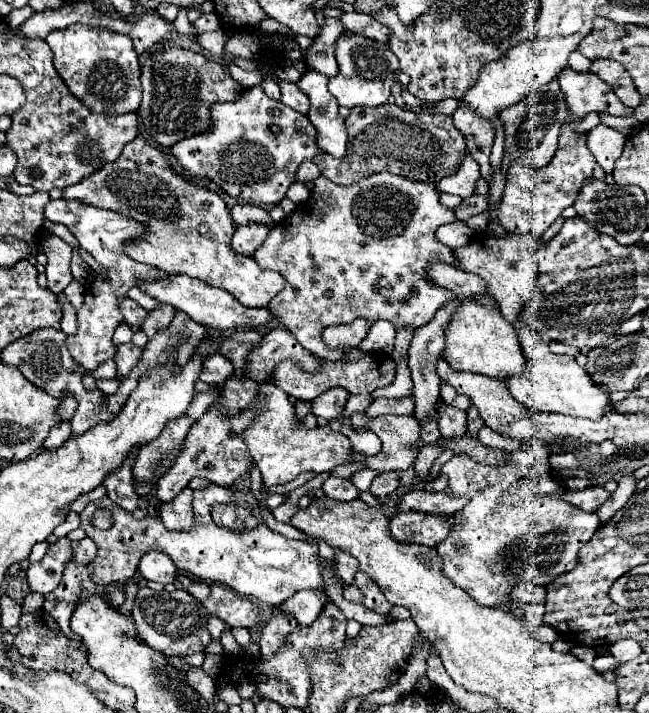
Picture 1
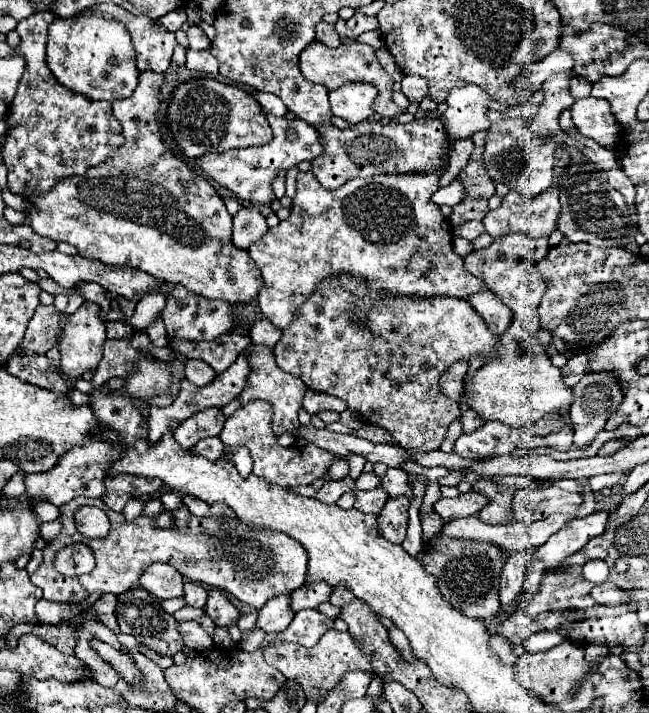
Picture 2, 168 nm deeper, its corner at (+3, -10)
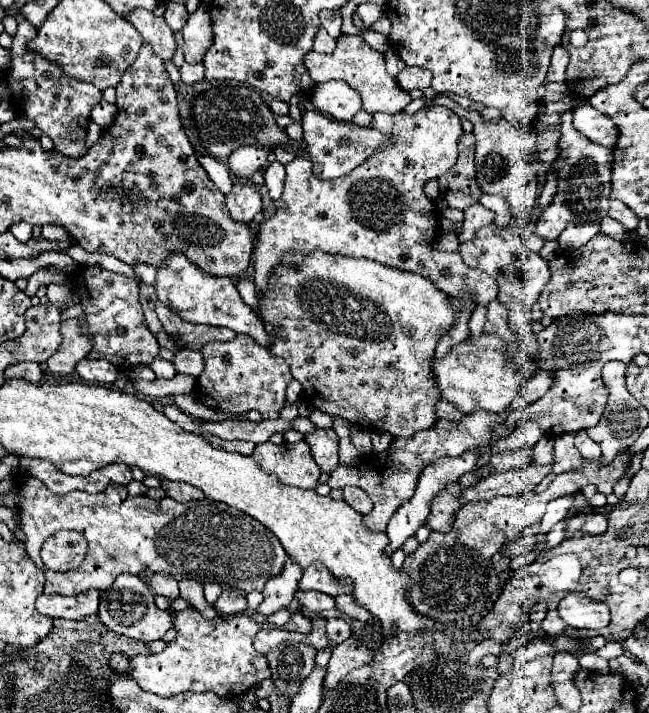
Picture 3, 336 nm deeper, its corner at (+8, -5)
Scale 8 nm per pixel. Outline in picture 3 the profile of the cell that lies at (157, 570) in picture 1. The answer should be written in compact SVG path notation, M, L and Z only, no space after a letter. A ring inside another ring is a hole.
M152 573L148 575L148 585L156 595L164 595L168 599L178 597L178 581L166 573Z

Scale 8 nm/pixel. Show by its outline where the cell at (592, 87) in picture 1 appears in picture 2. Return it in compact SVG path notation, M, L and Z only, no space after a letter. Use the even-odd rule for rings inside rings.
M581 98L575 100L571 110L571 118L575 128L587 136L599 142L605 148L613 148L619 134L619 124L615 116L611 114L611 106L603 98Z

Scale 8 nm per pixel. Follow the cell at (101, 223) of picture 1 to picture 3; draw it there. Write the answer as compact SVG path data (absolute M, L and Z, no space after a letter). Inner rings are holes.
M76 319L62 323L62 337L64 337L64 341L62 341L60 349L46 361L46 365L52 373L68 375L74 371L76 363L88 355L92 341L88 335L82 333Z

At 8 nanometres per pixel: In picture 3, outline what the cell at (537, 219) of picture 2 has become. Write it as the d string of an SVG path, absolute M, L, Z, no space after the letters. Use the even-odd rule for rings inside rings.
M480 203L470 205L470 207L464 211L464 215L466 215L466 219L464 219L462 231L458 233L460 243L472 239L474 233L476 233L476 229L480 229L480 227L484 227L484 225L490 225L490 223L494 221L494 213L492 213L490 209L486 209L486 207L482 207Z

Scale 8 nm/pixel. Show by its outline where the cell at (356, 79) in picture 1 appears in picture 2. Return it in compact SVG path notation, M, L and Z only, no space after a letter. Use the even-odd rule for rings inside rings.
M345 82L341 88L329 92L333 114L349 124L359 124L373 116L375 100L377 90L367 82Z

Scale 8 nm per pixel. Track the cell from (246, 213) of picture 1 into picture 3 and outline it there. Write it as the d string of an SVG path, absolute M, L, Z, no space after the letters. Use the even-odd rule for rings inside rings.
M198 155L198 161L200 161L200 165L206 169L208 177L216 183L216 187L220 187L224 195L228 195L228 191L230 191L232 185L234 185L228 167L226 167L222 161L218 161L216 157L212 157L212 155Z

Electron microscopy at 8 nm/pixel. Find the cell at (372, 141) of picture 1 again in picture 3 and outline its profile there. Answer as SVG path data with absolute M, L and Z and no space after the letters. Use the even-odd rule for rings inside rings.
M308 111L302 115L302 129L304 129L304 143L308 147L312 161L312 171L320 179L336 179L352 171L364 159L368 159L380 145L384 145L384 141L388 141L384 135L380 135L380 131L372 127L358 127L354 123L326 119L316 111Z

